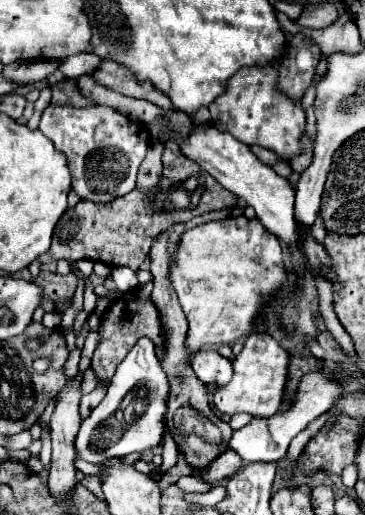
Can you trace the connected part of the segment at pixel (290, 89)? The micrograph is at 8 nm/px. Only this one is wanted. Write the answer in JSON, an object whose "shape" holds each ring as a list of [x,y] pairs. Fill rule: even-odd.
{"shape":[[[294,36],[288,40],[288,54],[280,60],[278,68],[278,88],[292,100],[302,102],[306,90],[310,88],[316,70],[300,70],[296,64],[296,52],[298,48],[308,48],[314,58],[320,58],[320,50],[314,42],[310,42],[304,36]]]}

